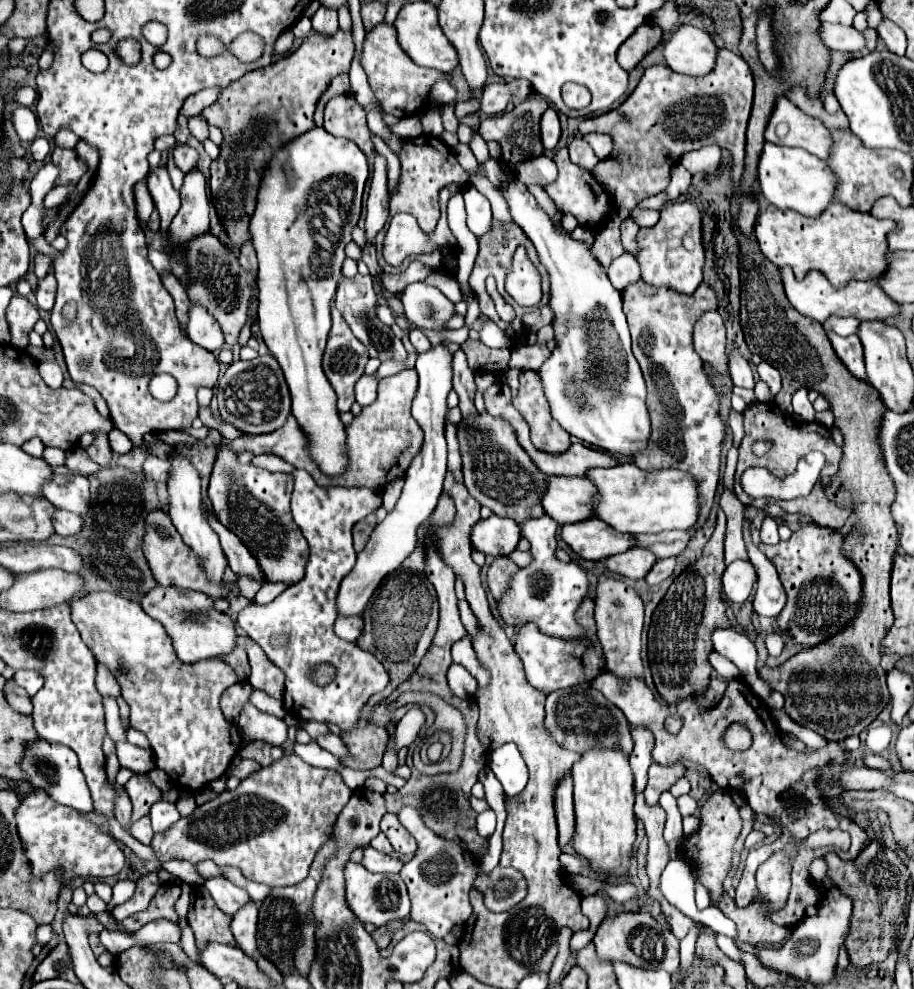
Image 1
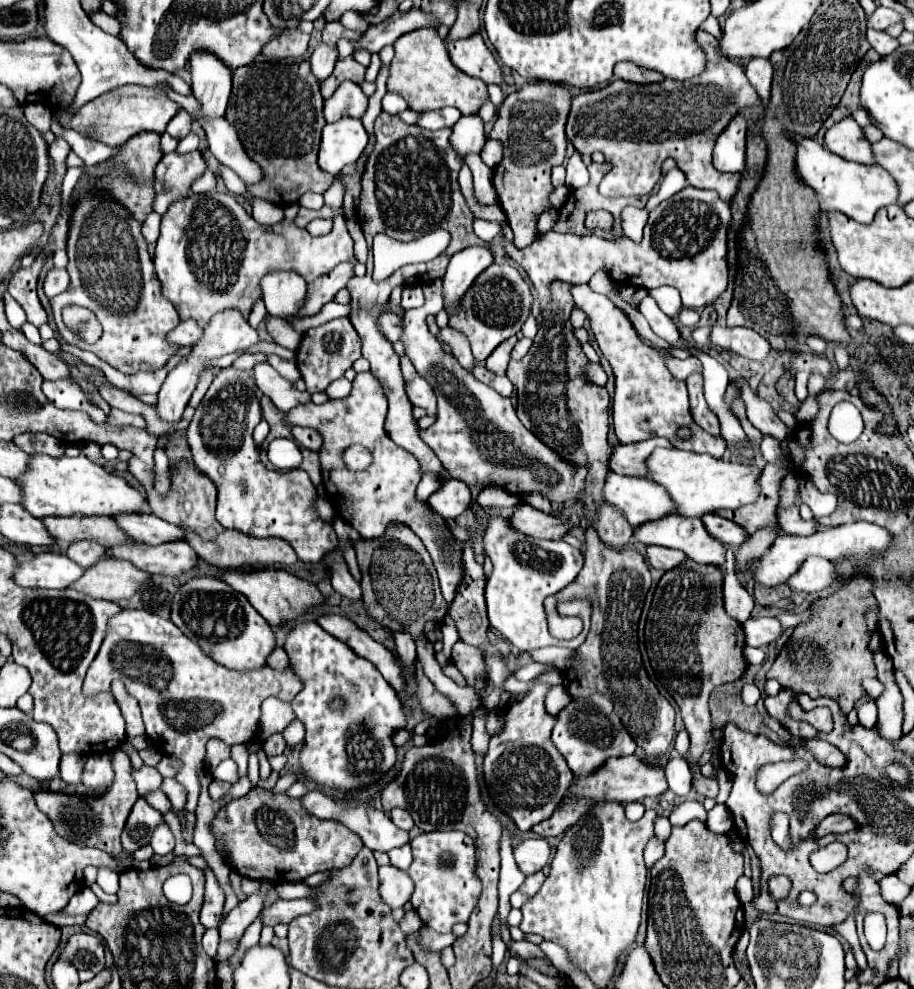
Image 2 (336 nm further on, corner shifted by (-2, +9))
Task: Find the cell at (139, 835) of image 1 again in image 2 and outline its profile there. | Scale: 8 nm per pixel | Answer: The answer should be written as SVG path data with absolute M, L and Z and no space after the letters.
M142 797L134 803L126 827L122 831L122 847L130 853L150 843L154 829L162 823L162 813L150 807Z

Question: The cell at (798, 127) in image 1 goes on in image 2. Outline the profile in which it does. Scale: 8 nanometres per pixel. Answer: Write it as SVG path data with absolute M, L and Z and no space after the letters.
M846 117L840 123L836 123L832 129L828 129L824 141L832 153L844 157L846 161L854 161L862 165L876 163L870 141L866 139L862 127L852 117Z

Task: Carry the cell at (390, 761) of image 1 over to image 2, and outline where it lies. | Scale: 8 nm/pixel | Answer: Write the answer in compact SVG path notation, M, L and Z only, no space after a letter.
M394 631L394 639L398 647L398 657L402 659L406 667L410 667L416 661L416 645L414 645L412 635L406 631Z

